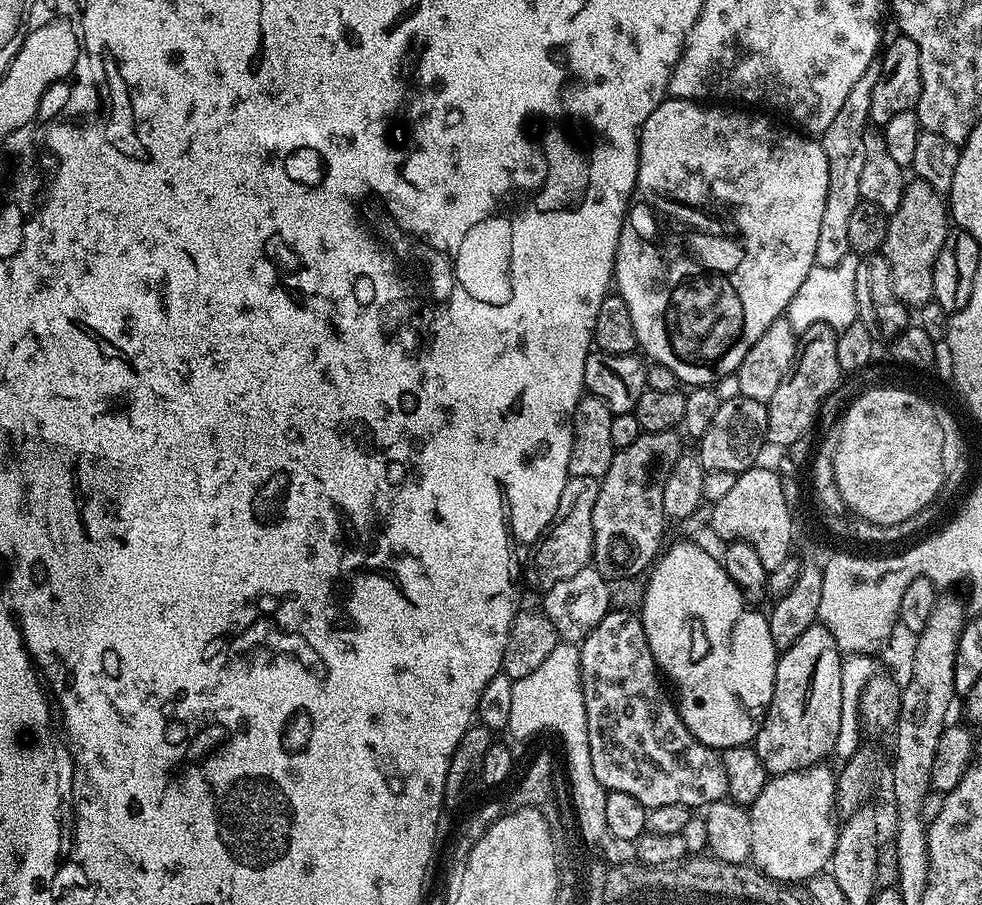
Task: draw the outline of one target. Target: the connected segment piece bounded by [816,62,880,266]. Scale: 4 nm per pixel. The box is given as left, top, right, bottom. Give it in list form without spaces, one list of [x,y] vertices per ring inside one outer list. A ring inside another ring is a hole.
[[[872,63],[858,78],[854,90],[850,90],[850,98],[838,110],[834,122],[826,126],[822,132],[822,143],[826,154],[826,166],[830,174],[830,182],[826,186],[826,207],[822,209],[822,223],[818,229],[818,250],[816,263],[822,266],[836,266],[852,252],[850,246],[849,223],[854,206],[860,204],[860,191],[858,185],[862,183],[862,165],[866,162],[866,142],[864,130],[869,127],[870,117],[868,107],[872,97],[874,82],[878,82],[880,73],[879,63]]]

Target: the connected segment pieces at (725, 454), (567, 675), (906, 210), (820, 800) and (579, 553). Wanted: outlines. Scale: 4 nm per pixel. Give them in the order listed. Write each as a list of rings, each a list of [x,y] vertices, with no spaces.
[[[735,396],[729,400],[721,400],[718,406],[718,414],[714,414],[714,422],[710,422],[710,430],[706,434],[698,437],[698,455],[700,464],[704,467],[705,472],[714,470],[730,470],[737,474],[746,471],[747,468],[753,467],[760,456],[760,451],[766,448],[766,437],[768,434],[768,406],[752,398],[745,396]]]
[[[557,650],[533,670],[526,678],[513,680],[514,695],[510,705],[510,722],[507,731],[512,732],[516,740],[524,740],[535,732],[557,732],[564,743],[563,755],[572,761],[572,774],[576,792],[573,794],[573,806],[577,808],[575,818],[583,829],[594,824],[586,836],[598,838],[600,830],[608,830],[606,826],[606,798],[608,789],[594,778],[594,762],[590,762],[590,738],[586,730],[586,706],[582,698],[582,682],[580,681],[580,653],[576,650],[563,652]]]
[[[909,179],[904,186],[902,202],[898,202],[898,210],[890,213],[886,242],[882,254],[890,266],[890,282],[894,286],[894,294],[909,310],[919,310],[924,304],[933,301],[934,294],[934,262],[938,262],[938,250],[942,250],[942,242],[946,242],[946,234],[950,230],[950,212],[941,193],[935,192],[925,180]]]
[[[819,762],[797,772],[772,776],[767,786],[762,790],[762,794],[758,794],[758,798],[750,805],[753,824],[751,859],[754,861],[755,867],[772,880],[777,882],[792,882],[788,880],[806,882],[816,873],[825,871],[831,865],[838,833],[836,817],[837,773],[833,770],[831,772],[826,765],[827,763]]]
[[[569,475],[566,482],[566,490],[562,490],[562,502],[558,502],[556,519],[546,535],[539,541],[536,548],[536,557],[533,558],[532,573],[527,573],[526,580],[529,580],[540,594],[549,592],[558,582],[566,582],[566,578],[574,578],[578,570],[589,567],[594,560],[592,543],[594,540],[594,504],[598,502],[600,480],[594,476],[573,476]]]

